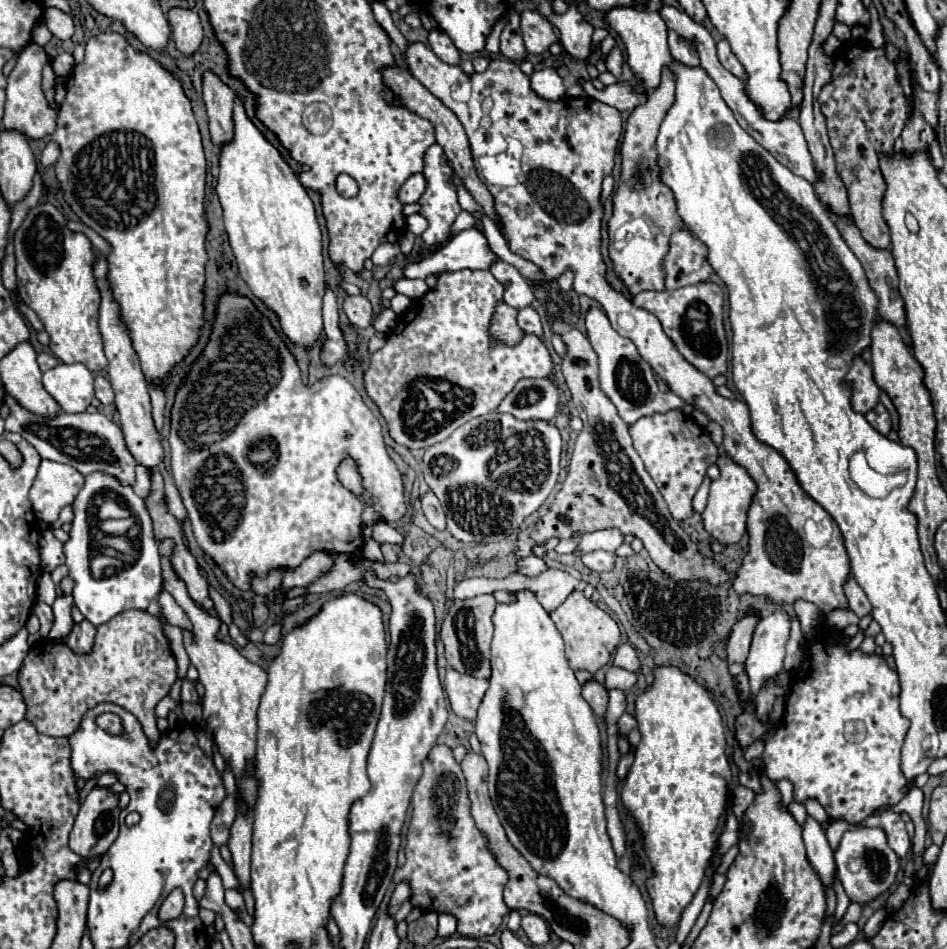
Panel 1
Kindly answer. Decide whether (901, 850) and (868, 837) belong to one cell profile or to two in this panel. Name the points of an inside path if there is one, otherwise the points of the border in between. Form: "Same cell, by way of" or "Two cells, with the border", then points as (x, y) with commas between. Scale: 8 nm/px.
Two cells, with the border (857, 828), (882, 828), (882, 830), (886, 833), (887, 841), (890, 845), (890, 848), (894, 850), (896, 856), (898, 856), (898, 858), (900, 859)

